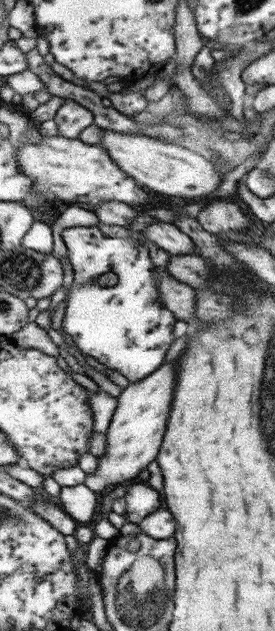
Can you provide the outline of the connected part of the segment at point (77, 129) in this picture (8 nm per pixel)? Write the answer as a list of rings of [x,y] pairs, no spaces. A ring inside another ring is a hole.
[[[72,98],[61,108],[57,122],[63,136],[79,139],[84,130],[95,124],[96,114]]]

